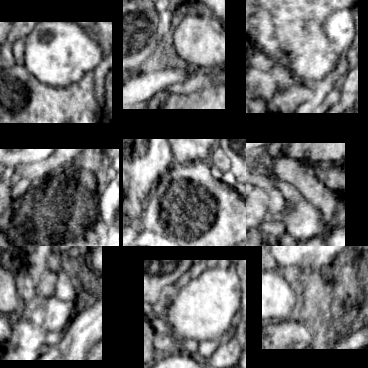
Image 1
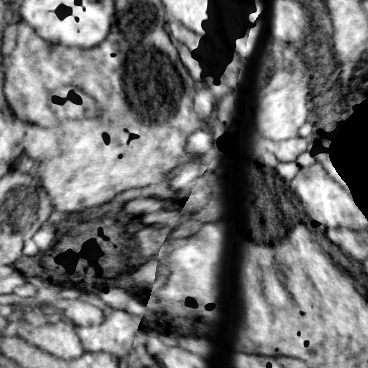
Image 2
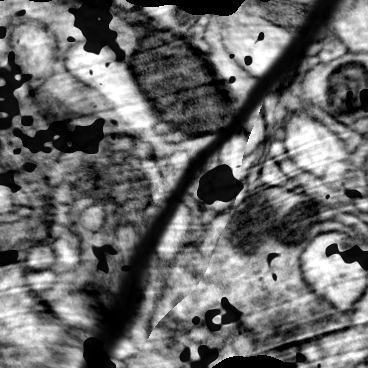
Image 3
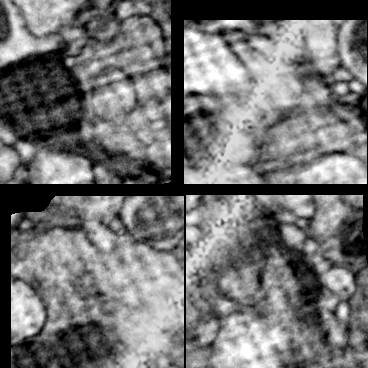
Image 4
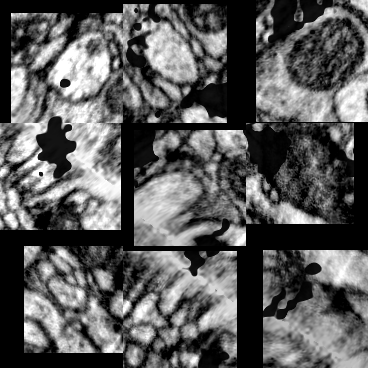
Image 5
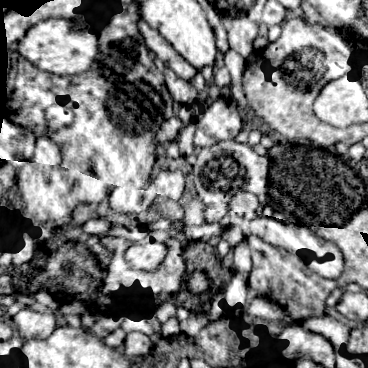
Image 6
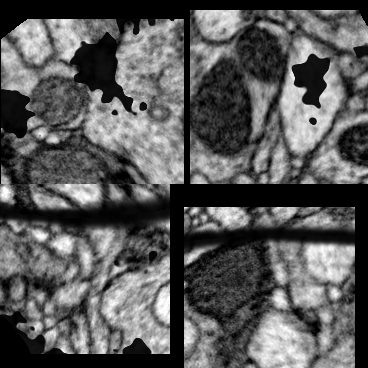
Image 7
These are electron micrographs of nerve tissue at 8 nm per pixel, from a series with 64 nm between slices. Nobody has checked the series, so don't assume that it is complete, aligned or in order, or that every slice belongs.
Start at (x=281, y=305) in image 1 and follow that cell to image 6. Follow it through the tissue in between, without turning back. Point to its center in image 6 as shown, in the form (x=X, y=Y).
(x=358, y=307)

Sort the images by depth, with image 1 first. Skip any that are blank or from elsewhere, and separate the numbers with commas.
1, 5, 3, 6, 2, 4, 7

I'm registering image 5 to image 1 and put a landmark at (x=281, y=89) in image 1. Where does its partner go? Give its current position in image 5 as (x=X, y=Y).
(x=57, y=197)

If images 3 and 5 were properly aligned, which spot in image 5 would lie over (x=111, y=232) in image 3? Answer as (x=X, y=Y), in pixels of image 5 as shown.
(x=151, y=294)

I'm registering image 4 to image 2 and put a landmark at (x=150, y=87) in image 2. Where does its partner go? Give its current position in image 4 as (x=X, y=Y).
(x=92, y=347)

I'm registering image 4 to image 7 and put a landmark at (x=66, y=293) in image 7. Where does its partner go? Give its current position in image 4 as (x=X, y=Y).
(x=367, y=361)

